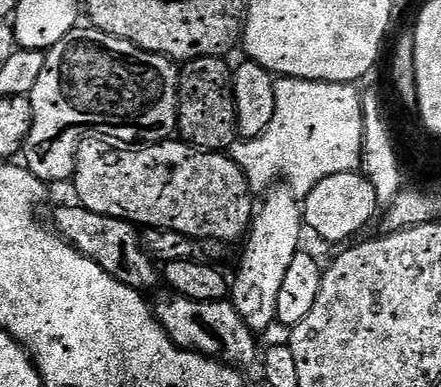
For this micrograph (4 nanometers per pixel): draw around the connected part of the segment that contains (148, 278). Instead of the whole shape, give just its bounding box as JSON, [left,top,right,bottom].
[53,205,160,293]

